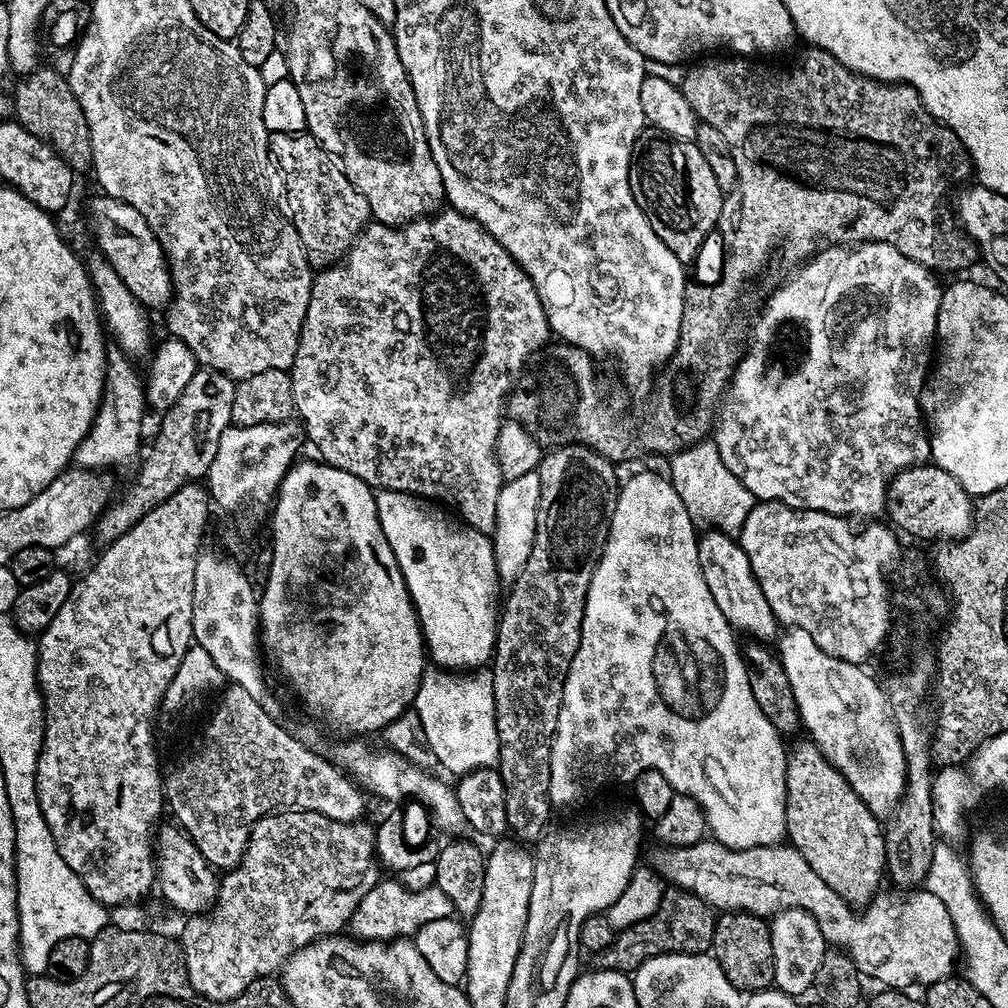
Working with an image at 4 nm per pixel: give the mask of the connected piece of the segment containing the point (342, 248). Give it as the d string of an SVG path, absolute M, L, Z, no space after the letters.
M274 132L268 137L271 159L280 167L280 176L284 179L284 200L288 203L287 215L296 227L298 238L304 247L304 253L313 269L331 268L333 264L344 259L345 252L352 246L352 241L360 235L369 223L370 213L366 198L354 190L354 186L346 178L343 168L320 145L313 136L293 134L291 132Z

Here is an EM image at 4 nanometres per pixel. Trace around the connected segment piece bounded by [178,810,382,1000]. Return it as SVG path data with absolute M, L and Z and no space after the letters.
M280 810L275 814L263 816L252 828L252 836L248 839L248 845L244 851L239 865L223 873L216 890L214 907L211 909L208 921L200 914L191 915L184 924L184 933L178 937L178 943L182 949L184 958L184 968L188 971L188 982L198 996L206 1000L237 1000L239 996L245 995L252 984L255 976L268 976L271 972L279 973L283 969L284 963L290 959L297 948L305 948L308 944L320 939L321 936L330 936L341 931L340 928L349 923L354 914L354 910L370 894L370 890L381 879L382 872L378 867L378 857L376 854L376 833L373 825L365 822L353 822L347 824L338 820L331 820L317 812L305 812L303 810Z

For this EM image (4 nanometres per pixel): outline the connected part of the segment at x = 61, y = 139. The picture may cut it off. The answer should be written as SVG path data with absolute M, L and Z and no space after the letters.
M38 66L17 79L20 81L12 96L14 119L26 130L30 130L30 134L45 140L64 159L66 166L72 168L73 173L87 173L92 167L90 126L86 126L86 114L82 114L82 106L78 106L78 98L74 98L70 90L67 75L52 68Z

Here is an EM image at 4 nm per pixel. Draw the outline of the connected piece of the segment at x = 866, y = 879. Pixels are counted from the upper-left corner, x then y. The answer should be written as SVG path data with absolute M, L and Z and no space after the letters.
M804 738L801 744L791 745L786 766L786 836L791 847L806 858L810 870L834 890L847 904L867 906L881 891L880 879L886 876L886 857L884 855L885 829L881 821L854 794L850 782L842 778L838 769L820 752L820 747L811 739Z

